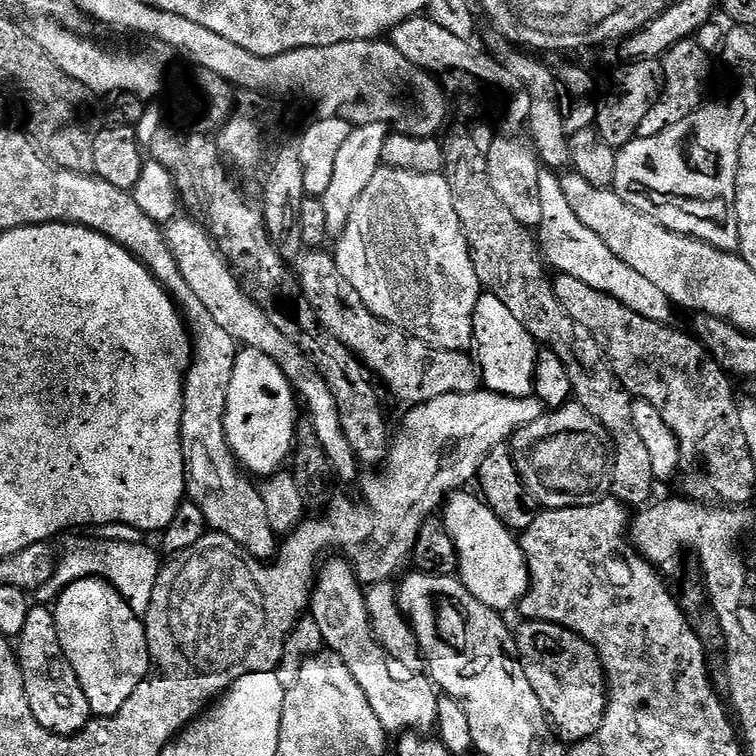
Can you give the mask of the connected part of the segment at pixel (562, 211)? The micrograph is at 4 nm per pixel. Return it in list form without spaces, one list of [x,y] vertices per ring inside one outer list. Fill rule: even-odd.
[[[541,171],[538,178],[538,195],[542,197],[542,222],[538,229],[538,243],[543,259],[549,269],[559,275],[578,278],[578,282],[586,282],[586,286],[594,286],[594,290],[605,292],[612,296],[622,306],[634,310],[634,314],[642,314],[642,318],[650,318],[658,324],[668,324],[671,321],[674,304],[650,278],[638,274],[634,266],[626,266],[590,226],[585,226],[578,214],[574,214],[570,202],[566,202],[566,194],[560,185],[561,177],[555,171]]]

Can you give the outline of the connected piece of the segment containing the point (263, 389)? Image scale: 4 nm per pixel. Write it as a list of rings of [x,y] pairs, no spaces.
[[[241,347],[237,351],[228,383],[224,425],[228,444],[245,472],[267,478],[277,475],[287,460],[289,463],[297,440],[296,404],[298,397],[288,375],[270,357],[257,348]]]

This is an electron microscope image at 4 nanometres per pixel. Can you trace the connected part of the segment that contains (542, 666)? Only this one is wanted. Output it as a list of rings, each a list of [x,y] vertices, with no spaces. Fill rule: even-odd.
[[[545,620],[527,621],[530,634],[516,638],[516,655],[565,745],[591,740],[599,733],[608,705],[608,685],[600,655],[576,632]],[[556,723],[556,724],[555,724]],[[560,731],[560,732],[559,732]]]

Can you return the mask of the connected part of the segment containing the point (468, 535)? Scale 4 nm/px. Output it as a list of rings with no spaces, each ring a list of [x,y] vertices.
[[[456,490],[447,497],[442,519],[446,530],[450,530],[450,538],[454,538],[460,563],[458,578],[466,590],[495,612],[504,614],[507,608],[515,609],[528,593],[528,564],[512,529],[496,517],[479,495],[471,496],[468,490]]]

